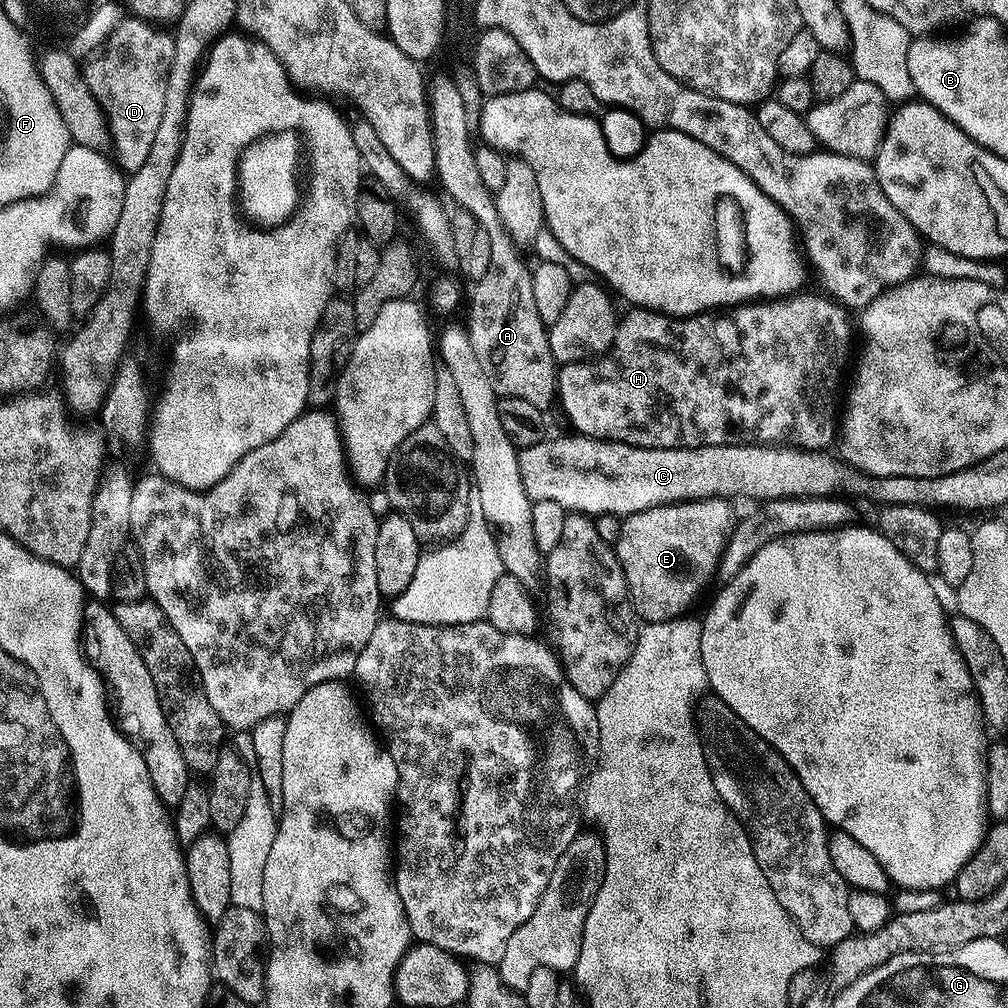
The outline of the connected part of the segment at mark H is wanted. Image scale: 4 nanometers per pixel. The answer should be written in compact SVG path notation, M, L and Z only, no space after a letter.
M793 294L787 298L768 298L763 302L749 302L733 306L715 314L698 316L667 316L652 312L649 308L633 307L619 317L614 342L611 348L599 358L580 360L577 364L566 364L556 377L558 408L564 411L575 431L581 436L593 436L595 440L613 440L635 448L701 448L709 444L771 444L808 448L812 452L827 449L828 443L838 436L838 404L836 395L840 392L840 375L848 364L848 351L852 348L852 328L848 325L849 313L843 304L822 296Z

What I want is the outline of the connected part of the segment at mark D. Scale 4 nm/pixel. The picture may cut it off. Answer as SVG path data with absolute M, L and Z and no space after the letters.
M124 18L120 27L115 28L104 41L100 52L82 71L86 78L86 86L90 86L90 94L100 103L100 109L108 120L108 135L111 149L115 152L115 163L121 172L131 174L146 162L146 154L150 154L150 146L154 143L154 134L158 130L158 122L162 119L162 105L166 99L166 78L170 74L170 66L174 59L175 42L167 32L159 32L159 27L139 18Z

